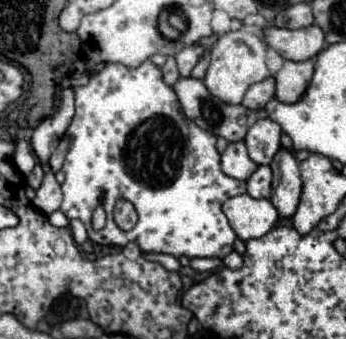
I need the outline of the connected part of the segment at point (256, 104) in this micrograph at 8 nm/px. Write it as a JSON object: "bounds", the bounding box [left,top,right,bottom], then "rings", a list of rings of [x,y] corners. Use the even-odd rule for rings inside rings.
{"bounds":[241,76,275,110],"rings":[[[269,76],[269,78],[253,84],[253,86],[247,90],[247,94],[245,94],[245,98],[243,98],[241,104],[247,106],[249,110],[261,110],[261,108],[265,108],[265,104],[267,104],[273,96],[275,96],[275,78]]]}

